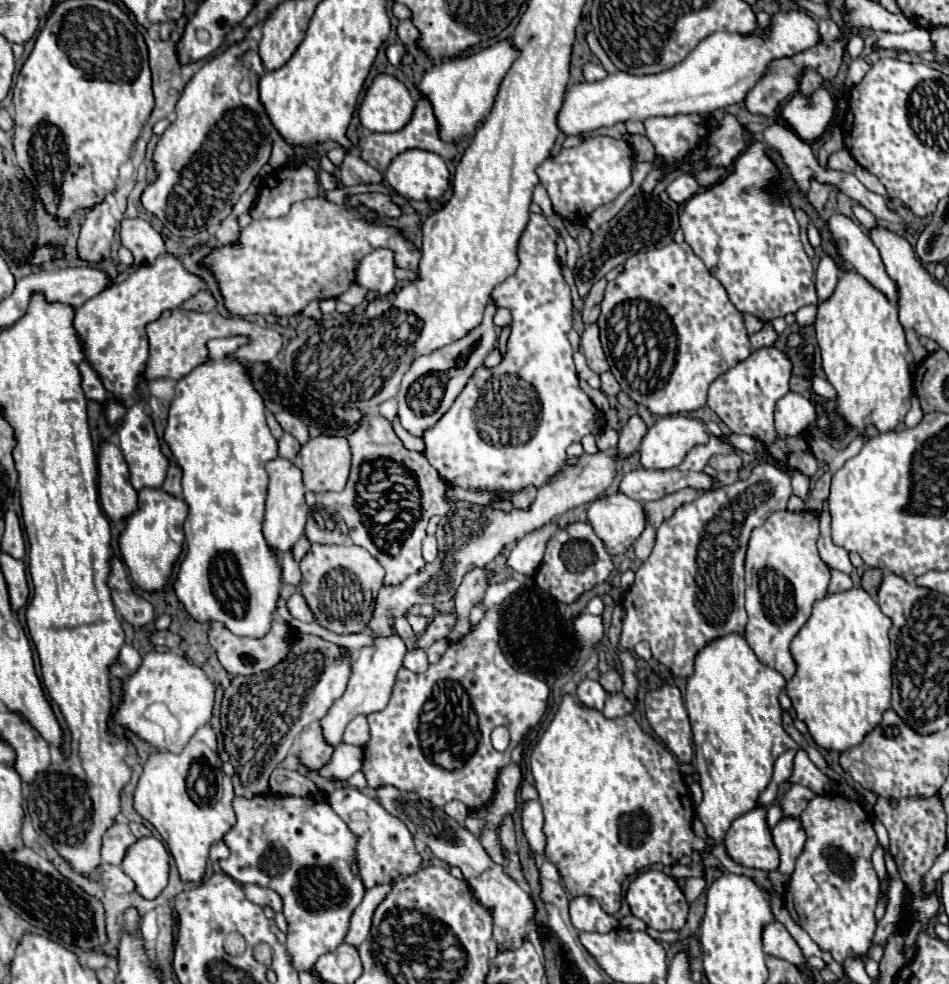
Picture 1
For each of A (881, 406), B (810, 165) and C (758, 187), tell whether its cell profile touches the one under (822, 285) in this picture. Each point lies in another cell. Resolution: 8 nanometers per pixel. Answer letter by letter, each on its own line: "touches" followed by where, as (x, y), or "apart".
A: touches (833, 289)
B: apart
C: touches (814, 284)

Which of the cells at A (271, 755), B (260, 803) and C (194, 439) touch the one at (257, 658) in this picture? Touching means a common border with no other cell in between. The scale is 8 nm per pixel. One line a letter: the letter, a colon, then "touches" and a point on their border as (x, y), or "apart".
A: touches (269, 667)
B: apart
C: touches (243, 635)

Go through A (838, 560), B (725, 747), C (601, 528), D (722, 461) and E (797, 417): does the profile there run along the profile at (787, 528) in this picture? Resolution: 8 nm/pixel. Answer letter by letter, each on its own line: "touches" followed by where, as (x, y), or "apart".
A: touches (817, 547)
B: touches (761, 661)
C: apart
D: apart
E: apart

